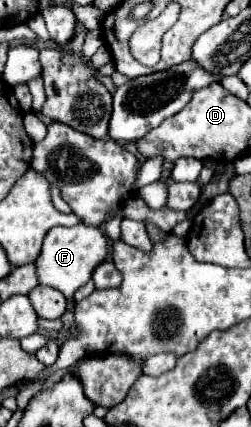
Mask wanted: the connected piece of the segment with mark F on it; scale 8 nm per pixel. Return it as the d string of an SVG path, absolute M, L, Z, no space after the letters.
M81 223L73 227L53 227L43 241L39 259L35 261L39 283L59 289L67 299L74 303L75 291L91 279L95 267L105 261L107 253L109 253L107 237L99 227L89 227Z

